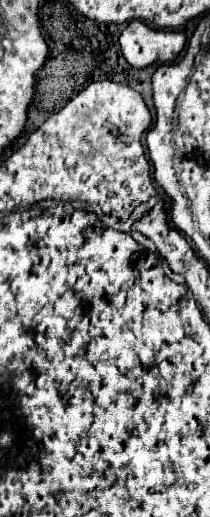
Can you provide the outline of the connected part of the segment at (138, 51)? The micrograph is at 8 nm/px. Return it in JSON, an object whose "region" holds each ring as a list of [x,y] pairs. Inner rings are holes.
{"region":[[[134,19],[120,35],[122,55],[132,67],[172,63],[186,45],[184,31],[158,31]]]}

